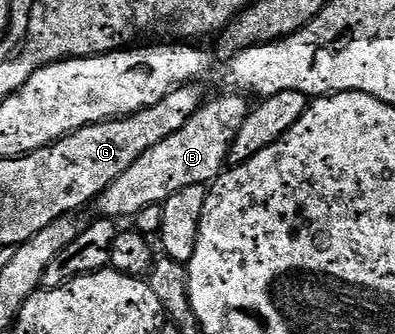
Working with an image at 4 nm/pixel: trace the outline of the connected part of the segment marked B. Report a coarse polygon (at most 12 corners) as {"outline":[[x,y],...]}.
{"outline":[[207,99],[176,134],[140,154],[98,197],[134,218],[227,167],[252,107]]}

